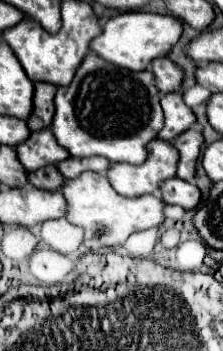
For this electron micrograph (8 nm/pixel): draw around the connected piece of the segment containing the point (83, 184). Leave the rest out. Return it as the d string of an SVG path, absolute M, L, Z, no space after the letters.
M83 172L79 178L67 180L61 188L61 194L65 196L69 206L67 220L85 228L85 238L101 236L101 242L107 246L121 246L133 232L161 226L165 220L165 202L159 196L145 194L141 198L125 198L117 194L109 184L107 176L99 172Z

